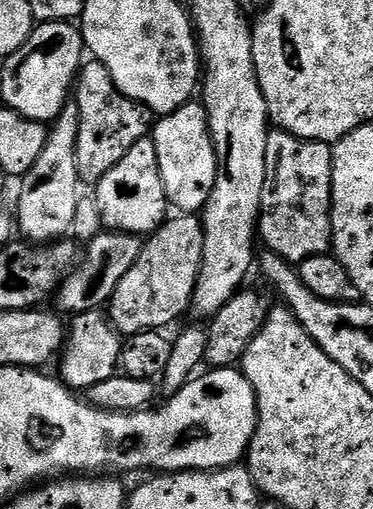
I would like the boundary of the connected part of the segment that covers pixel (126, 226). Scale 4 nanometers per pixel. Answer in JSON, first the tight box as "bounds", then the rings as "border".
{"bounds":[94,136,170,235],"border":[[[151,136],[143,137],[94,186],[94,196],[100,212],[100,224],[105,230],[118,233],[151,235],[164,224],[170,213],[168,196],[158,167],[158,151]]]}

